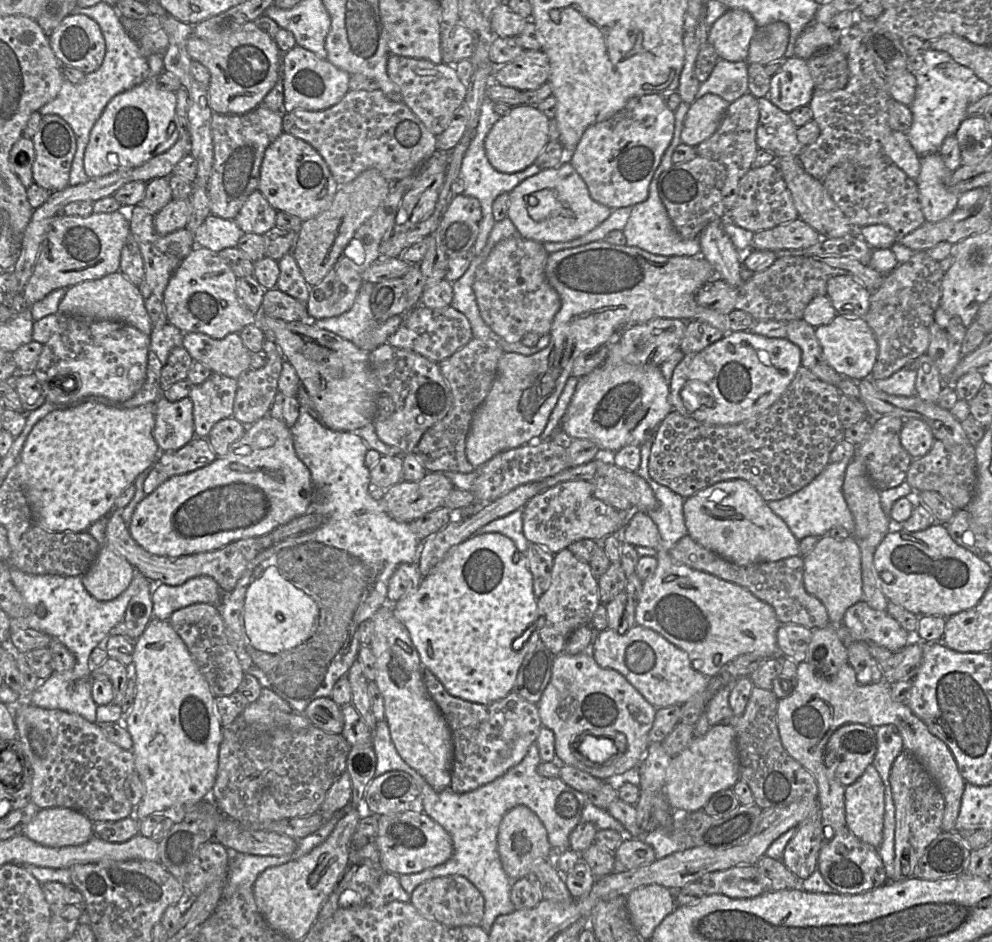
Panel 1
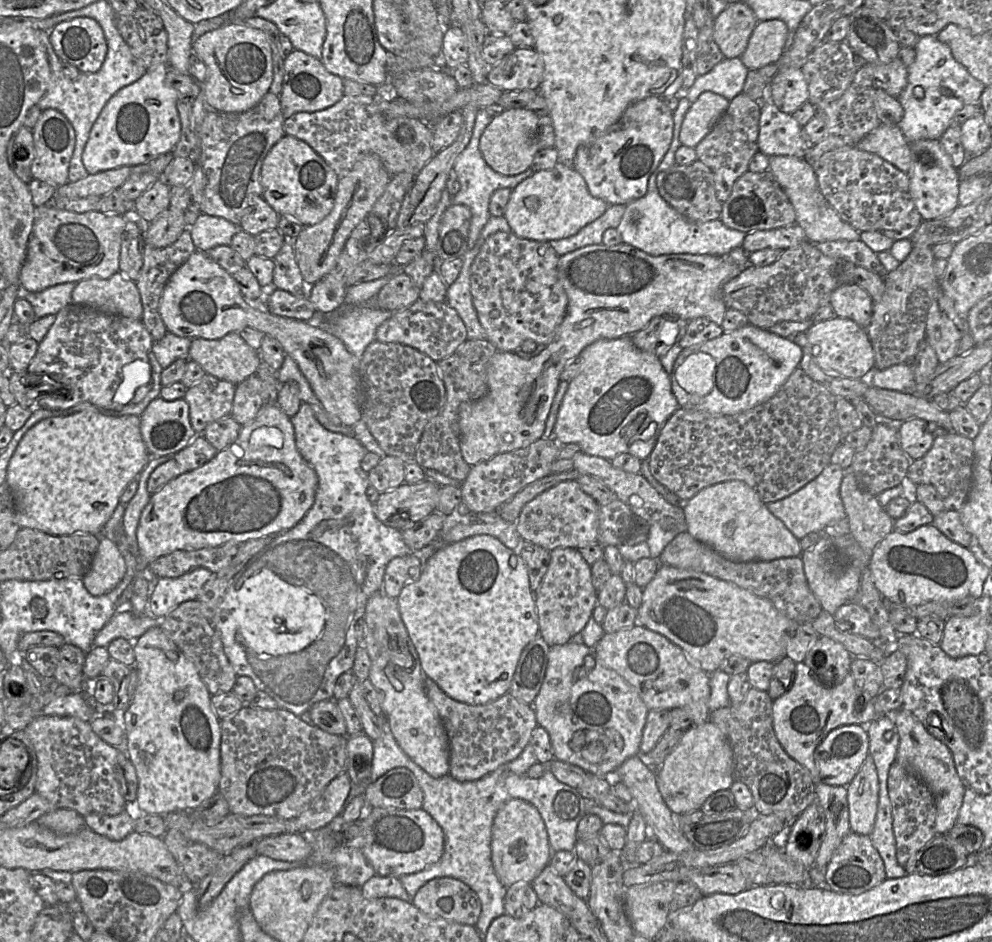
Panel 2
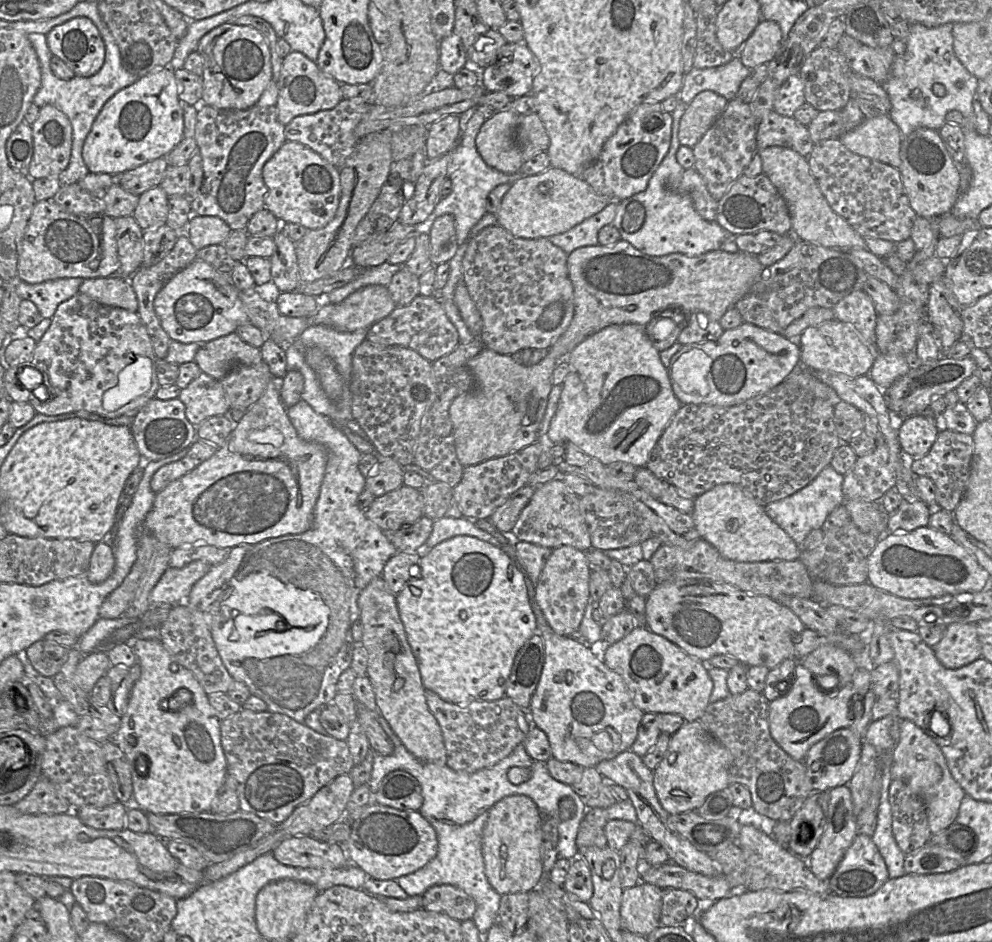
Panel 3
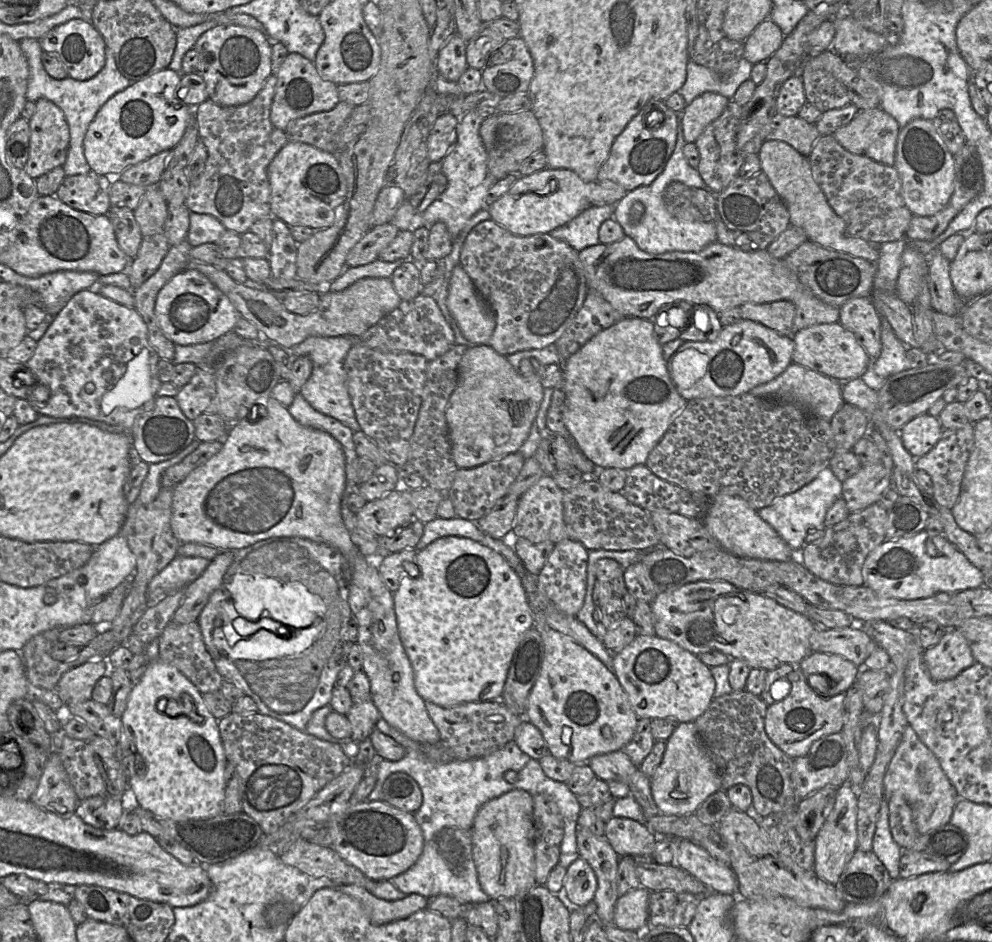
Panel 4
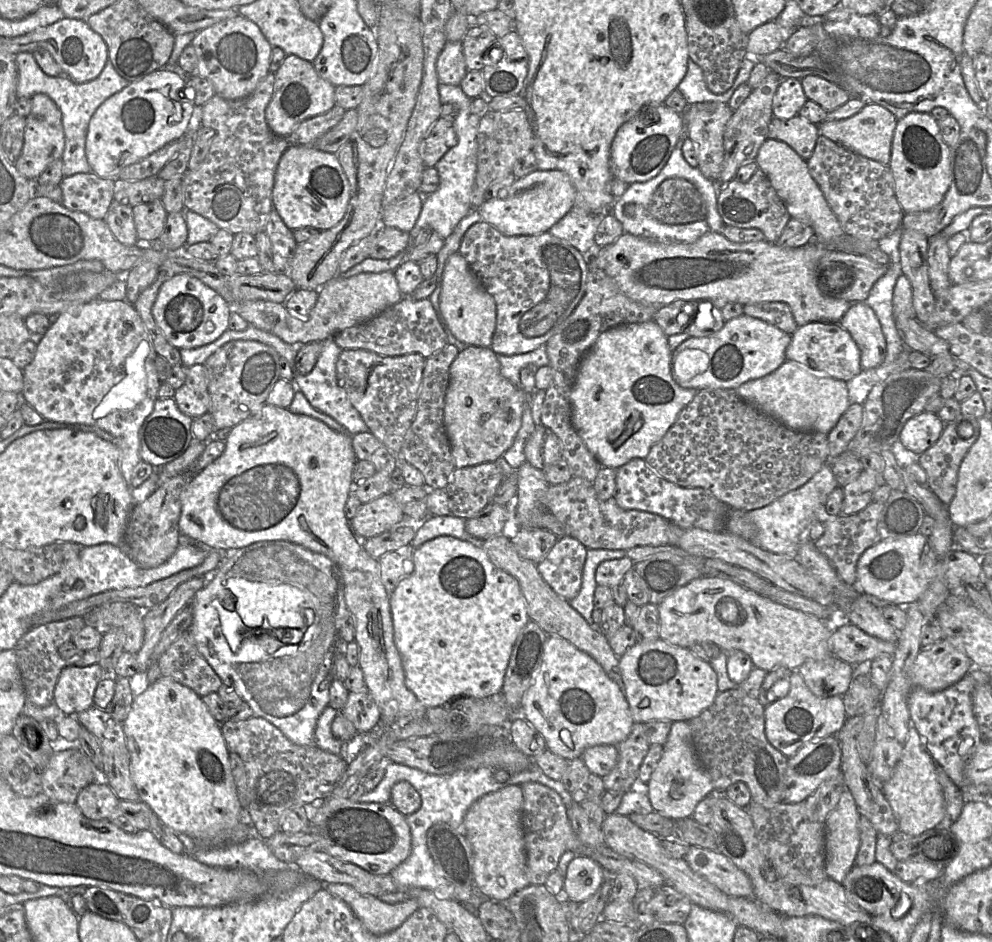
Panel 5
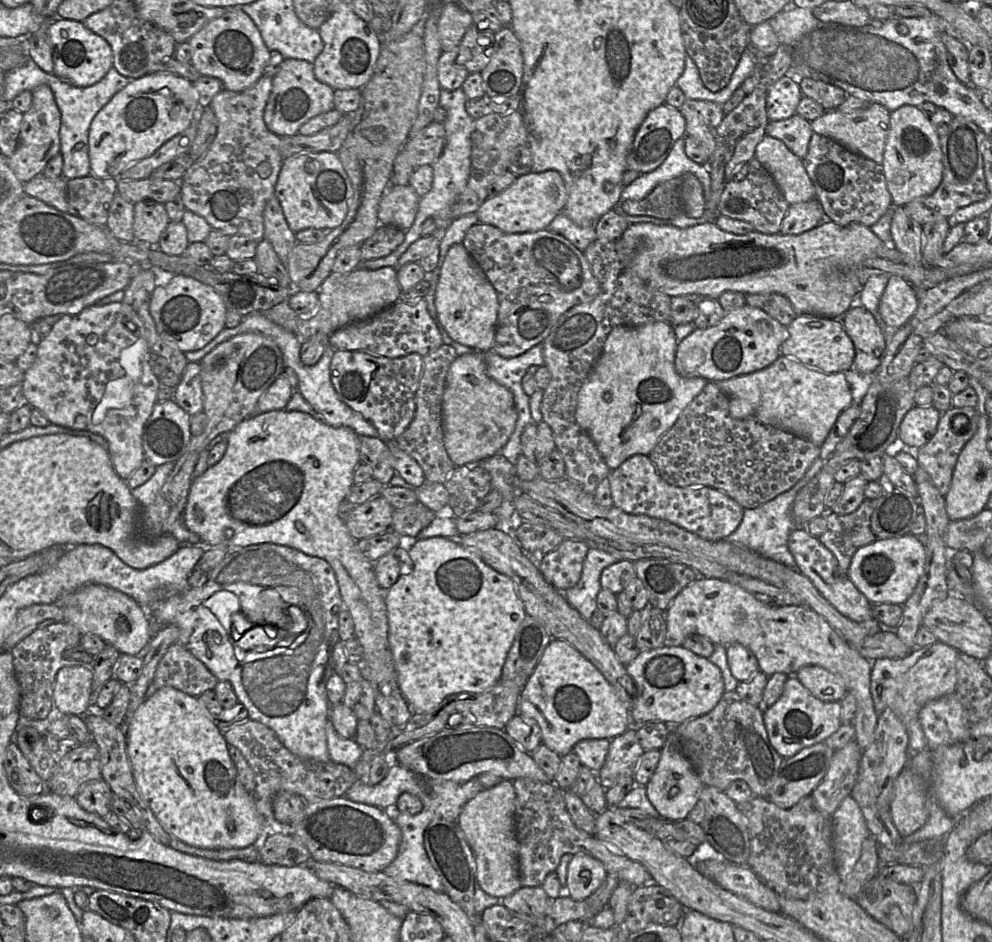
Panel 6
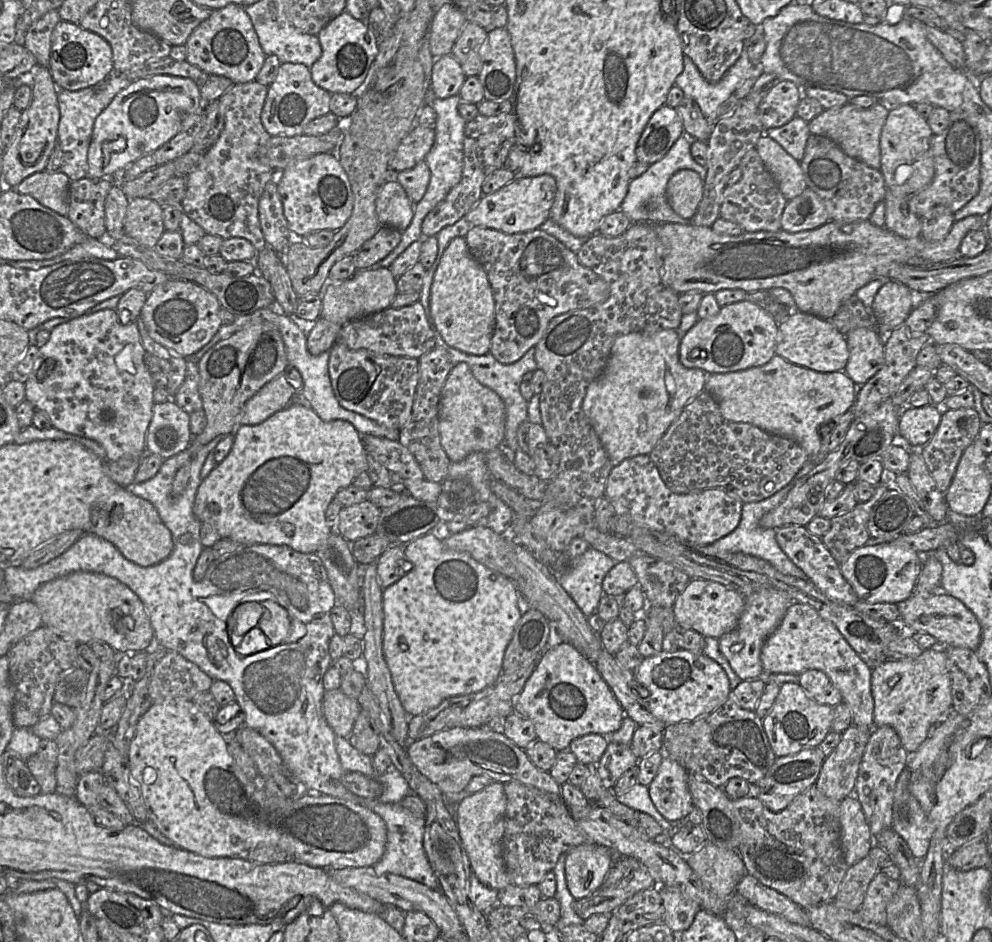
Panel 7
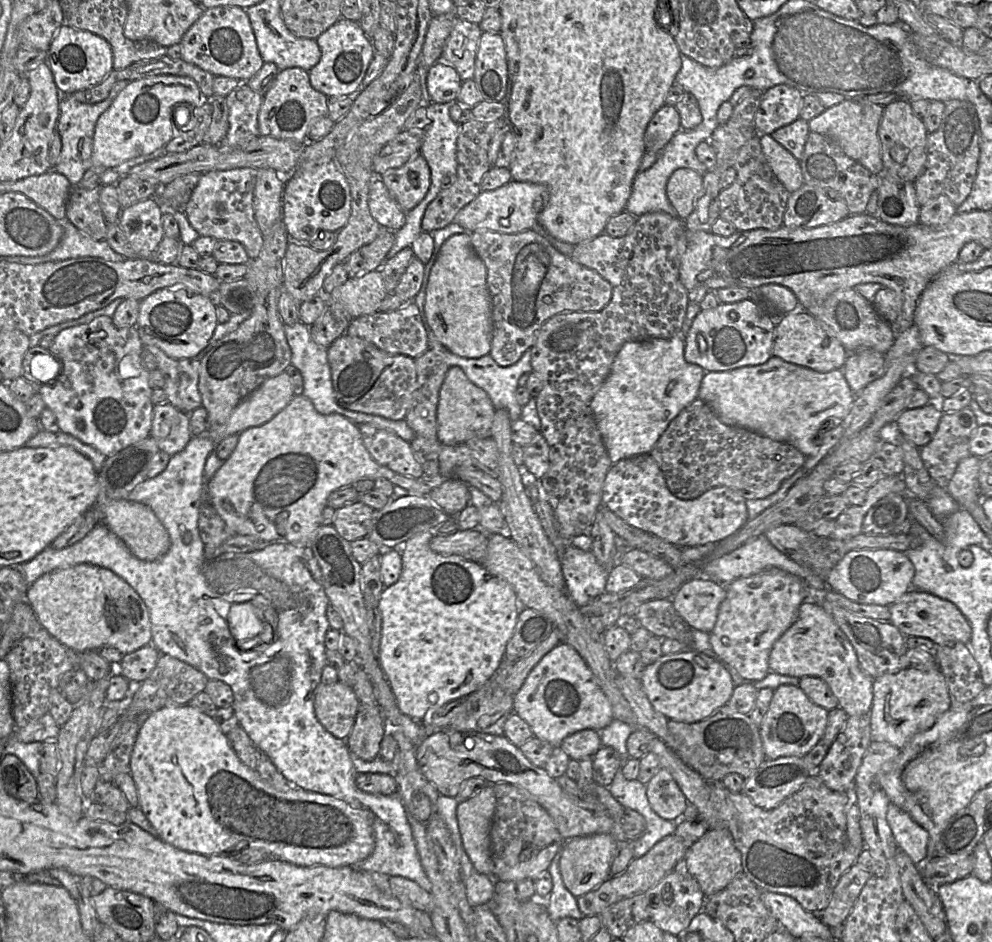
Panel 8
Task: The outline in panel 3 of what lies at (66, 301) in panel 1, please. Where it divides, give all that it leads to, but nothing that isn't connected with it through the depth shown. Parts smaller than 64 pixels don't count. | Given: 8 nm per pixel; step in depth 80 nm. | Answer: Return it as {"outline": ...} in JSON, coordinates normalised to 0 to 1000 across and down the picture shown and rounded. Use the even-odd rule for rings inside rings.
{"outline":[[[121,293],[85,296],[80,311],[89,313],[98,321],[119,326],[131,331],[139,331],[137,311],[130,298]]]}

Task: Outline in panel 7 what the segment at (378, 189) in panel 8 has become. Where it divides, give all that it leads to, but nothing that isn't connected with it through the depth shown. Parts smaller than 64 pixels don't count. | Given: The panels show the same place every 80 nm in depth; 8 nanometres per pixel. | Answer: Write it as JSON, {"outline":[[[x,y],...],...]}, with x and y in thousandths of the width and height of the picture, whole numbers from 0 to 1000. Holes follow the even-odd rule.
{"outline":[[[396,189],[389,192],[379,211],[379,228],[384,239],[408,244],[417,228],[417,215],[407,200]]]}

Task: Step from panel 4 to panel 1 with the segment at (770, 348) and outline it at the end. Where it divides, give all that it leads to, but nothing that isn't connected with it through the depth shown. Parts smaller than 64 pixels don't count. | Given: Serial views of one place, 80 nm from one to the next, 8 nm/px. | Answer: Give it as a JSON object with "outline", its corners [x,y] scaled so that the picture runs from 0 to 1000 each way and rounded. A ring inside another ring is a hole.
{"outline":[[[756,350],[735,352],[706,374],[690,376],[674,406],[677,435],[714,451],[739,451],[759,444],[789,419],[807,389],[807,376],[807,370],[792,359],[773,359]]]}

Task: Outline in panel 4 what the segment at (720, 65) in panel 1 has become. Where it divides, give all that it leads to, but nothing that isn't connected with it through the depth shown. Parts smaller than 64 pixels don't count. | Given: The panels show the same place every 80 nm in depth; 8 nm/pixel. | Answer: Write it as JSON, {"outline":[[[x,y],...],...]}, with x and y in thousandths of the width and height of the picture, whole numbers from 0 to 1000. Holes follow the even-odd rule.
{"outline":[[[748,62],[737,81],[727,83],[719,74],[696,63],[693,66],[691,87],[683,98],[692,111],[711,98],[722,98],[737,106],[746,89],[756,84],[758,70]]]}

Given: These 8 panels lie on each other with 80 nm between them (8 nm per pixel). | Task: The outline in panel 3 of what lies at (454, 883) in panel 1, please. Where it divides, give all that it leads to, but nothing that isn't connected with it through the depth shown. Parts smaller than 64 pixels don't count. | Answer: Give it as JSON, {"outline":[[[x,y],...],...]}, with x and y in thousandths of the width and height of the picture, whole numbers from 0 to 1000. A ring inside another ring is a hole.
{"outline":[[[454,938],[434,941],[425,954],[426,965],[449,970],[464,979],[475,977],[480,967],[479,955],[468,945]]]}

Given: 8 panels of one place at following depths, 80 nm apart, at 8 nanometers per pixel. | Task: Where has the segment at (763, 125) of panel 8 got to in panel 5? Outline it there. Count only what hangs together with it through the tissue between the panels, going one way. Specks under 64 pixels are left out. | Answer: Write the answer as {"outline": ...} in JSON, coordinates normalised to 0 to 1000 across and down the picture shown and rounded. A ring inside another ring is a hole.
{"outline":[[[789,83],[779,103],[779,124],[792,127],[805,122],[804,120],[813,107],[814,103],[806,84]]]}

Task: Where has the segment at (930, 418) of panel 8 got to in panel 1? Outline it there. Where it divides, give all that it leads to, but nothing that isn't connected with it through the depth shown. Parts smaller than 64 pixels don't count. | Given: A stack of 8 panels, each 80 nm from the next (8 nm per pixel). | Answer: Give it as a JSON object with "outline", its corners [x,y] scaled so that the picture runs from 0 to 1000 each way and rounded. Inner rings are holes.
{"outline":[[[918,444],[911,447],[907,468],[919,487],[932,484],[943,468],[939,454],[928,445]]]}

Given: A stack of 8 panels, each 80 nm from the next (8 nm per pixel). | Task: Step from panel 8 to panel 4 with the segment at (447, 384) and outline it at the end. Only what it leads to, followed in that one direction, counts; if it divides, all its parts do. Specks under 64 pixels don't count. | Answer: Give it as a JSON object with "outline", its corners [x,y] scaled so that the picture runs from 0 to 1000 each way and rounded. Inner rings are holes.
{"outline":[[[494,366],[472,367],[461,394],[462,406],[450,431],[450,447],[462,497],[478,497],[521,480],[533,463],[547,424],[544,399],[525,398]]]}

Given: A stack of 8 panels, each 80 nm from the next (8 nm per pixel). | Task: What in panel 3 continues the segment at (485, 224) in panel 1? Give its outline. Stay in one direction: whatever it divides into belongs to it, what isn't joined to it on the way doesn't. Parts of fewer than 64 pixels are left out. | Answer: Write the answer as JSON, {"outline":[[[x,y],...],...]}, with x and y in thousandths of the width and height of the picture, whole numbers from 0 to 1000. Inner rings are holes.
{"outline":[[[478,116],[473,121],[462,122],[465,123],[464,145],[454,161],[455,167],[451,177],[451,188],[456,193],[456,203],[444,211],[434,229],[439,232],[447,227],[455,227],[459,234],[461,257],[464,260],[472,255],[475,242],[491,225],[490,211],[493,204],[503,195],[516,195],[528,186],[525,183],[507,184],[488,172],[480,156],[480,144],[490,127],[485,119]]]}

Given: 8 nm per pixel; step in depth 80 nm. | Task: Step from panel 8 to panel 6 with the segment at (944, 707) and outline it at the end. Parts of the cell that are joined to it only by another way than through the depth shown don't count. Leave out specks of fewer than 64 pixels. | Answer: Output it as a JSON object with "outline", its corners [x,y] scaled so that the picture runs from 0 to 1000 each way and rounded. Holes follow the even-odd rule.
{"outline":[[[951,682],[922,688],[913,697],[906,700],[886,699],[878,701],[877,736],[881,753],[886,760],[892,753],[898,753],[908,764],[915,779],[916,801],[926,799],[933,795],[934,787],[926,765],[926,756],[936,744],[946,742],[963,735],[965,724],[964,704],[969,693]]]}

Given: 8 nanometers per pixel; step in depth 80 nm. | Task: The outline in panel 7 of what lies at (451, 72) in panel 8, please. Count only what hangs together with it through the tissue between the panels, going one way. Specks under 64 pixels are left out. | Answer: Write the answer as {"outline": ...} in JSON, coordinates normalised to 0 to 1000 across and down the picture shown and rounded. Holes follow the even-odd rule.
{"outline":[[[455,57],[438,63],[434,76],[434,94],[440,104],[452,104],[463,100],[469,86],[463,66]]]}

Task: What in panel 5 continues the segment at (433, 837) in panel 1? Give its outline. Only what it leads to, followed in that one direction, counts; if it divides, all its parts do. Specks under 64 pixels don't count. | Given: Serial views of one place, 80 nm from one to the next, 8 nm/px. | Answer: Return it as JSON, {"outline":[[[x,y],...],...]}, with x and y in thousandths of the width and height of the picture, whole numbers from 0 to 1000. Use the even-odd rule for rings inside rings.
{"outline":[[[328,847],[307,854],[314,885],[325,890],[326,903],[358,917],[378,929],[392,929],[414,904],[414,883],[405,865],[393,852],[359,852],[345,847]]]}

